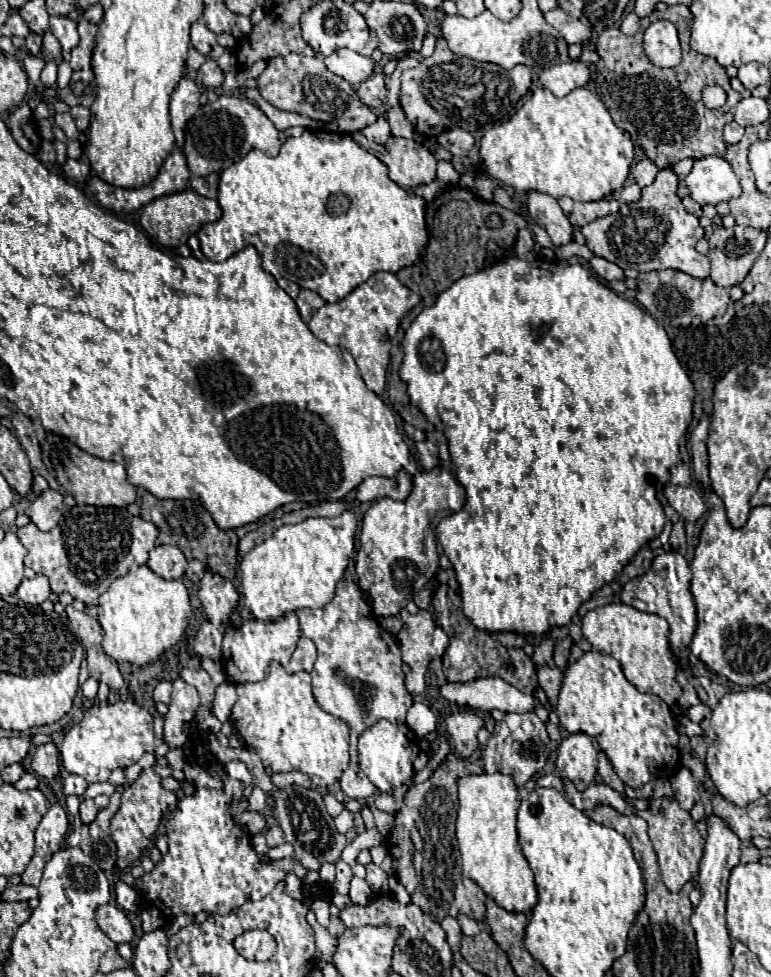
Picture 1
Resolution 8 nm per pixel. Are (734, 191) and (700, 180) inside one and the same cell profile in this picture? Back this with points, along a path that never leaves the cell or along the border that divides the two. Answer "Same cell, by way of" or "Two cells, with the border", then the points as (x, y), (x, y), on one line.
Same cell, by way of (706, 177)

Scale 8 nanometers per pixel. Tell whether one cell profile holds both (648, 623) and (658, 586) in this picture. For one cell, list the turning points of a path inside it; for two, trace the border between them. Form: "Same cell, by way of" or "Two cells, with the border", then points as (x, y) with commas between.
Two cells, with the border (621, 601), (624, 604), (628, 604), (628, 606), (632, 606), (632, 608), (636, 608), (636, 610), (657, 614), (668, 621), (668, 642), (673, 655)

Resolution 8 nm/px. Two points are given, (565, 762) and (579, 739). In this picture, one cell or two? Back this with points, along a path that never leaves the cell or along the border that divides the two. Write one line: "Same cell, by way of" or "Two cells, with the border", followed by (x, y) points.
Same cell, by way of (565, 758), (569, 744)

